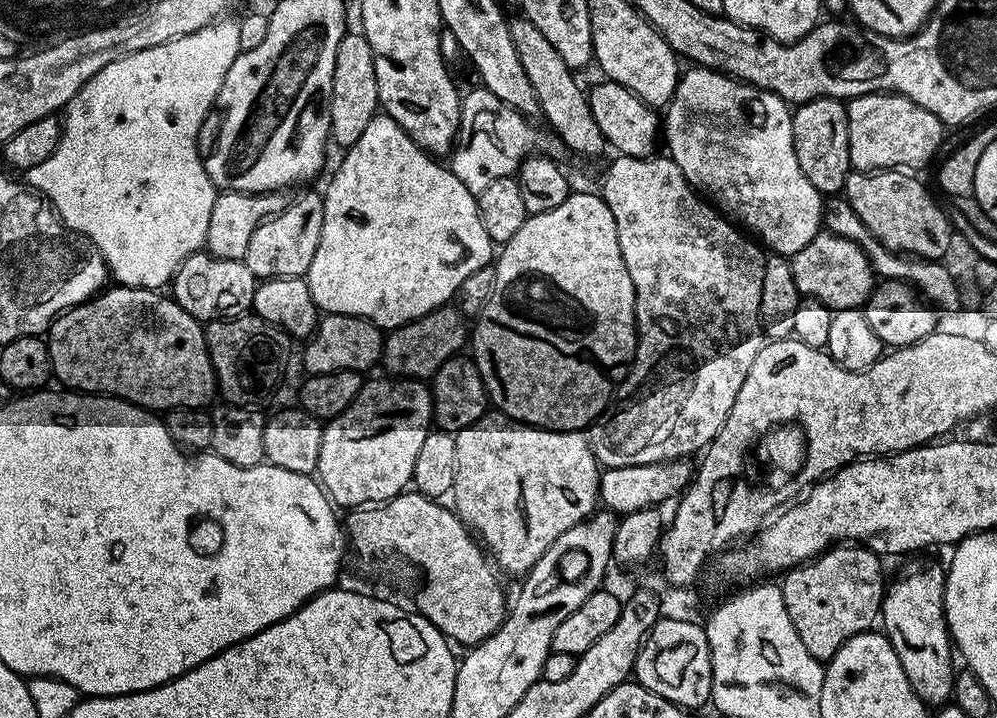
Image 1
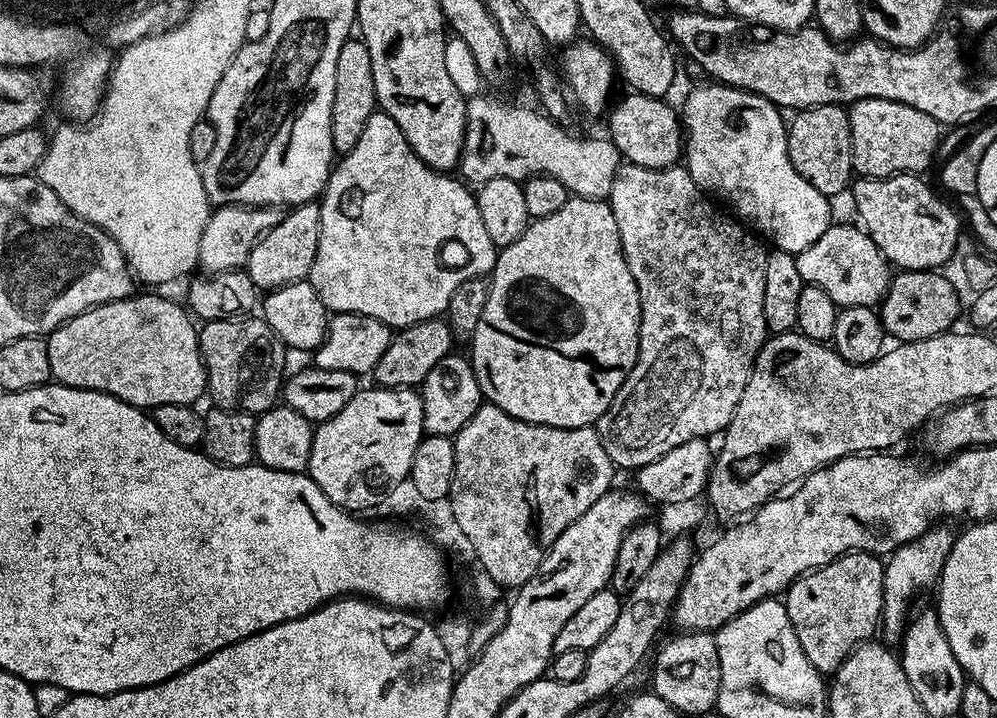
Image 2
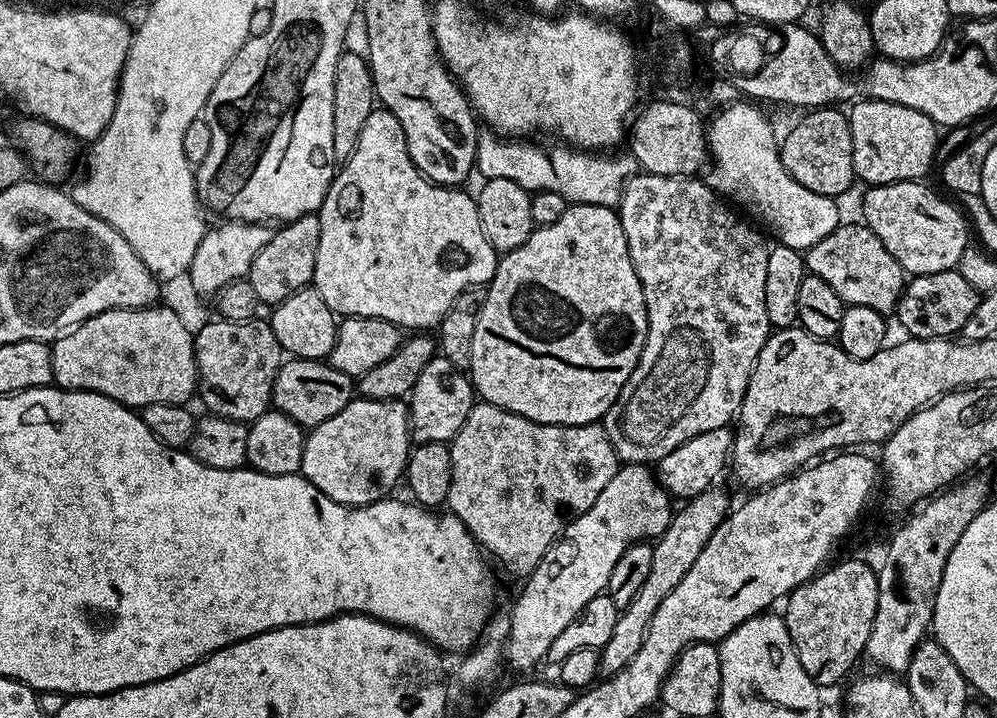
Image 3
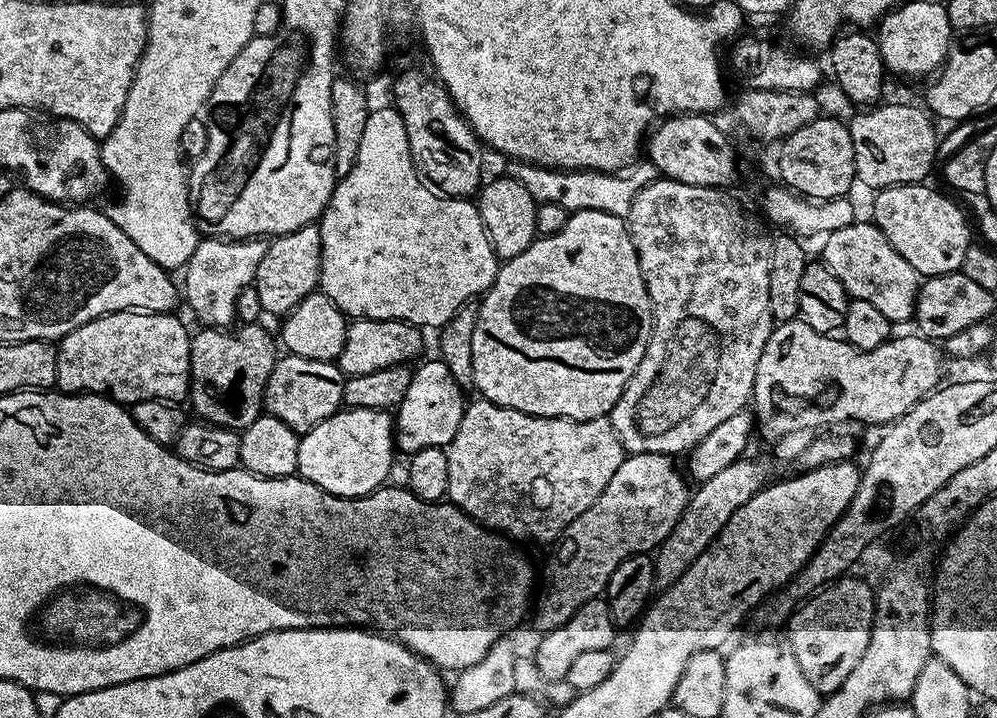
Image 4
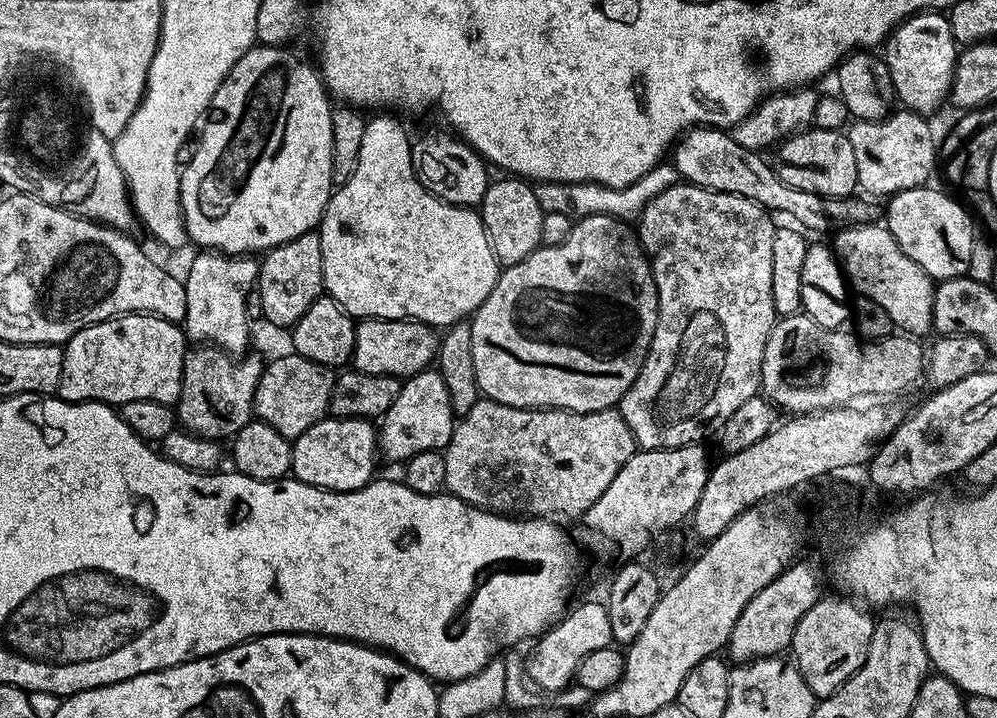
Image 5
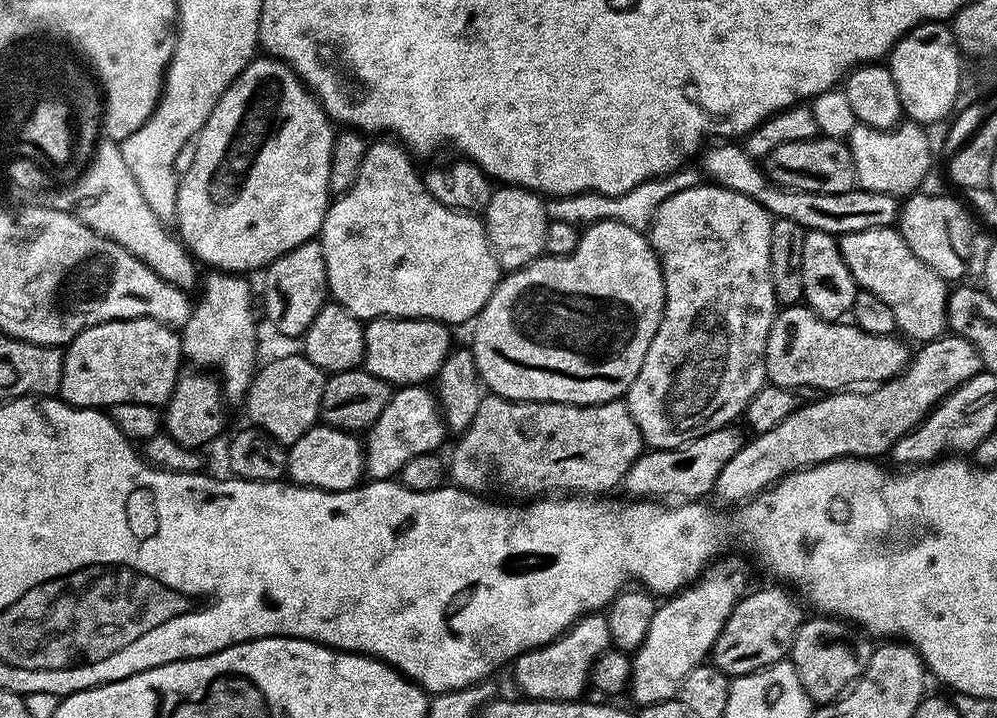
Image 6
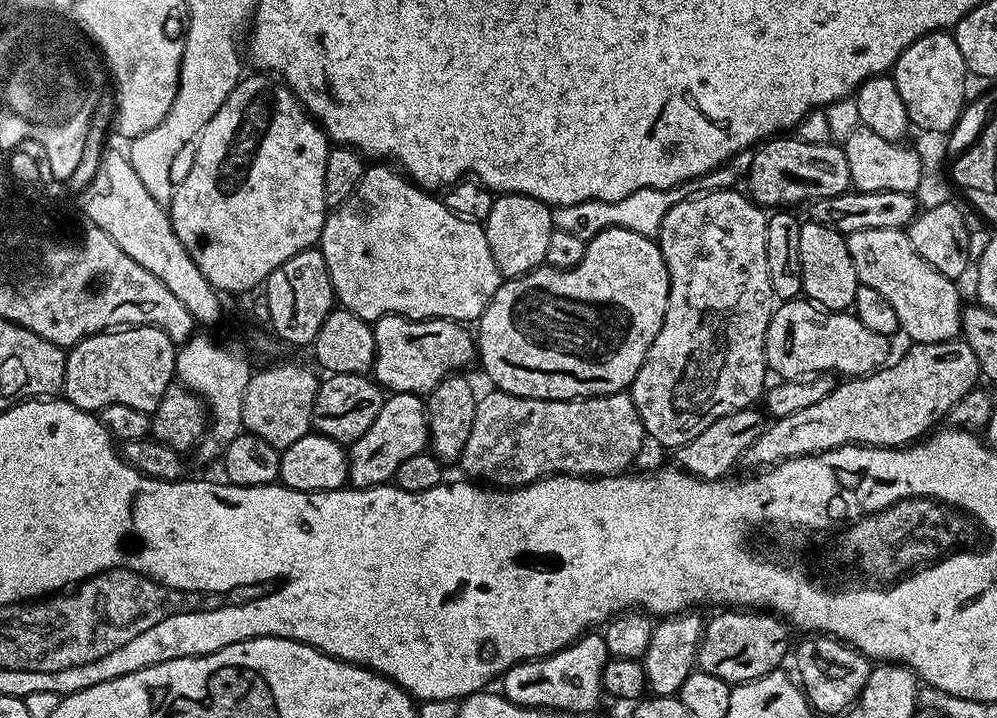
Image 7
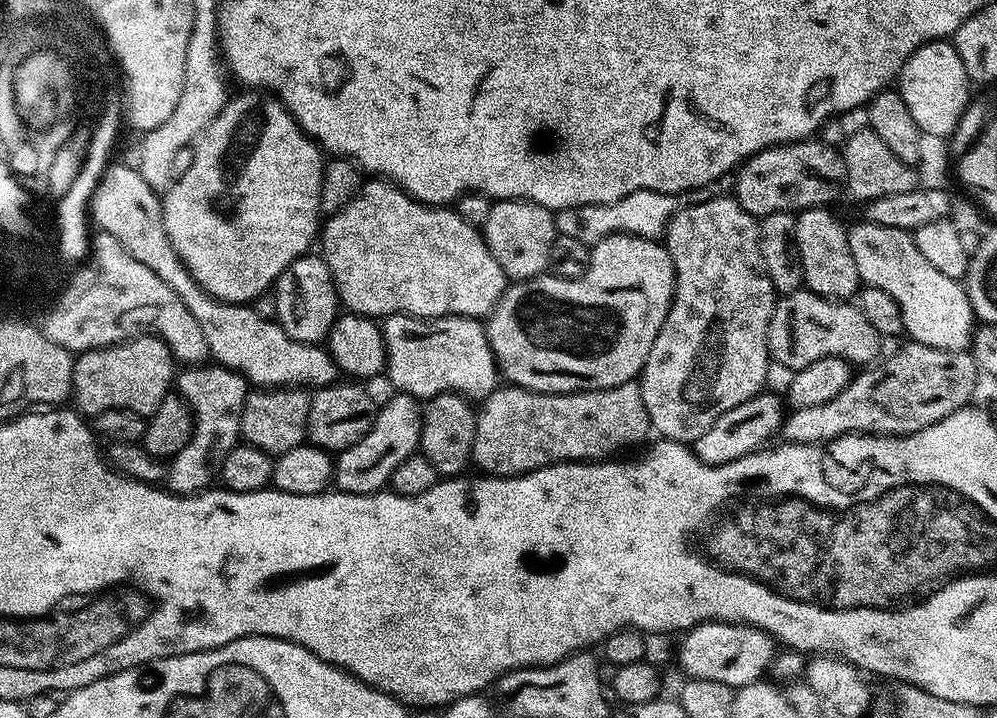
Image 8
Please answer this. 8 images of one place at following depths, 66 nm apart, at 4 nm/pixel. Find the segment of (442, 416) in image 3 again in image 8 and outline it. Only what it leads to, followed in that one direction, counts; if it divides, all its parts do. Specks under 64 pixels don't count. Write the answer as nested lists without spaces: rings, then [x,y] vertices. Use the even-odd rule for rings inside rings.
[[[392,394],[392,397],[390,397],[384,405],[383,403],[379,405],[372,425],[366,430],[365,436],[335,457],[332,470],[335,487],[339,489],[339,491],[358,494],[359,496],[368,496],[372,492],[387,489],[394,470],[398,470],[398,466],[402,466],[402,462],[406,462],[406,458],[417,455],[420,447],[423,421],[424,413],[422,411],[422,404],[417,397],[407,394]]]

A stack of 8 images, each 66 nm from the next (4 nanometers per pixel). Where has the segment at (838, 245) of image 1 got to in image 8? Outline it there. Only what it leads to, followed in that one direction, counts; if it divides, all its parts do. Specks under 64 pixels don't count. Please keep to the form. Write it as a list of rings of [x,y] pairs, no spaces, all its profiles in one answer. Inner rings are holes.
[[[871,222],[859,223],[848,228],[848,237],[850,254],[854,254],[854,266],[858,266],[861,281],[869,288],[886,290],[886,294],[898,302],[904,331],[915,343],[965,351],[971,345],[974,331],[974,313],[965,285],[941,274],[918,251],[913,233]]]

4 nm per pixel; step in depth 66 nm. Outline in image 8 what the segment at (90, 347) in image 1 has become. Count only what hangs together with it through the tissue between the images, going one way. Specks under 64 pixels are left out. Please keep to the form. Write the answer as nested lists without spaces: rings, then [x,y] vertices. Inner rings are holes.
[[[145,334],[122,344],[112,344],[108,348],[91,348],[88,352],[79,353],[75,362],[71,399],[76,400],[75,407],[88,418],[106,410],[134,410],[134,414],[147,418],[154,414],[154,410],[158,410],[158,402],[170,395],[174,384],[172,351],[164,345],[159,336]]]

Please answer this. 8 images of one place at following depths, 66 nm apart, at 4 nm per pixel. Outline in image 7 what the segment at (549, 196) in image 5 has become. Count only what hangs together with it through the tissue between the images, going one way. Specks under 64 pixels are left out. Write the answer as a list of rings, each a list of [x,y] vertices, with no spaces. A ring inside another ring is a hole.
[[[741,154],[733,156],[731,161],[721,164],[719,168],[710,170],[698,180],[688,180],[673,188],[643,188],[634,190],[634,194],[626,194],[618,202],[602,202],[601,200],[587,200],[570,206],[556,206],[552,208],[552,227],[557,232],[574,234],[585,242],[594,239],[602,230],[607,228],[625,228],[634,230],[634,234],[642,234],[653,238],[659,237],[662,218],[678,202],[688,200],[691,196],[698,196],[705,192],[727,192],[735,189],[741,183],[742,177],[748,171],[749,157]]]

